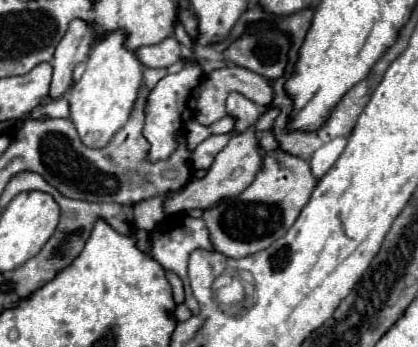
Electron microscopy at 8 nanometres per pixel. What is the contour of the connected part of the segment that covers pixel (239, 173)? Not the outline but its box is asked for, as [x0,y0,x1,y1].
[165,130,261,216]

